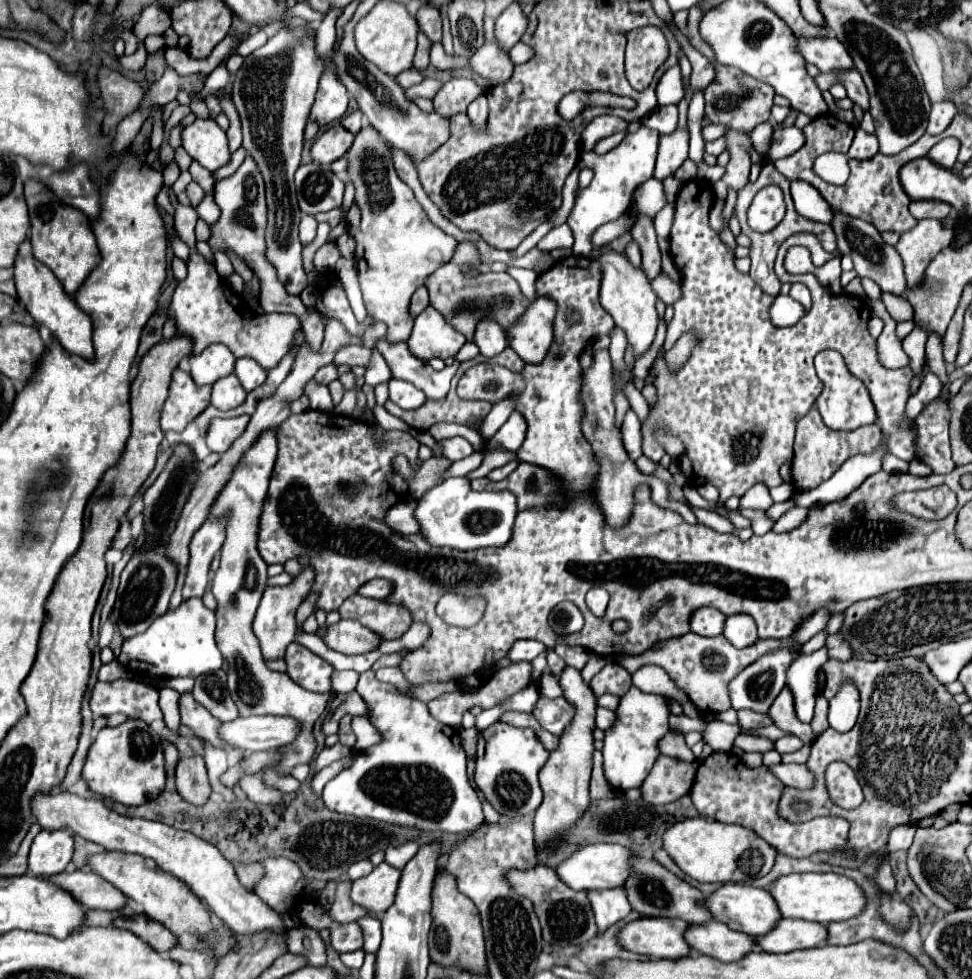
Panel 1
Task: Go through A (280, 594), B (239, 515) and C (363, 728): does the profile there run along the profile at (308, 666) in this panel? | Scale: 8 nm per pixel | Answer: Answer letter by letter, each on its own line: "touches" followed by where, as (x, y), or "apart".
A: touches (286, 647)
B: touches (304, 687)
C: apart

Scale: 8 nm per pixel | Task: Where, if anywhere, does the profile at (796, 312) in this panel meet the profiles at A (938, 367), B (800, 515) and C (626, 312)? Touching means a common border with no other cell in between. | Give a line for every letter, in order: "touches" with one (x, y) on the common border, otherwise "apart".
A: apart
B: apart
C: apart

